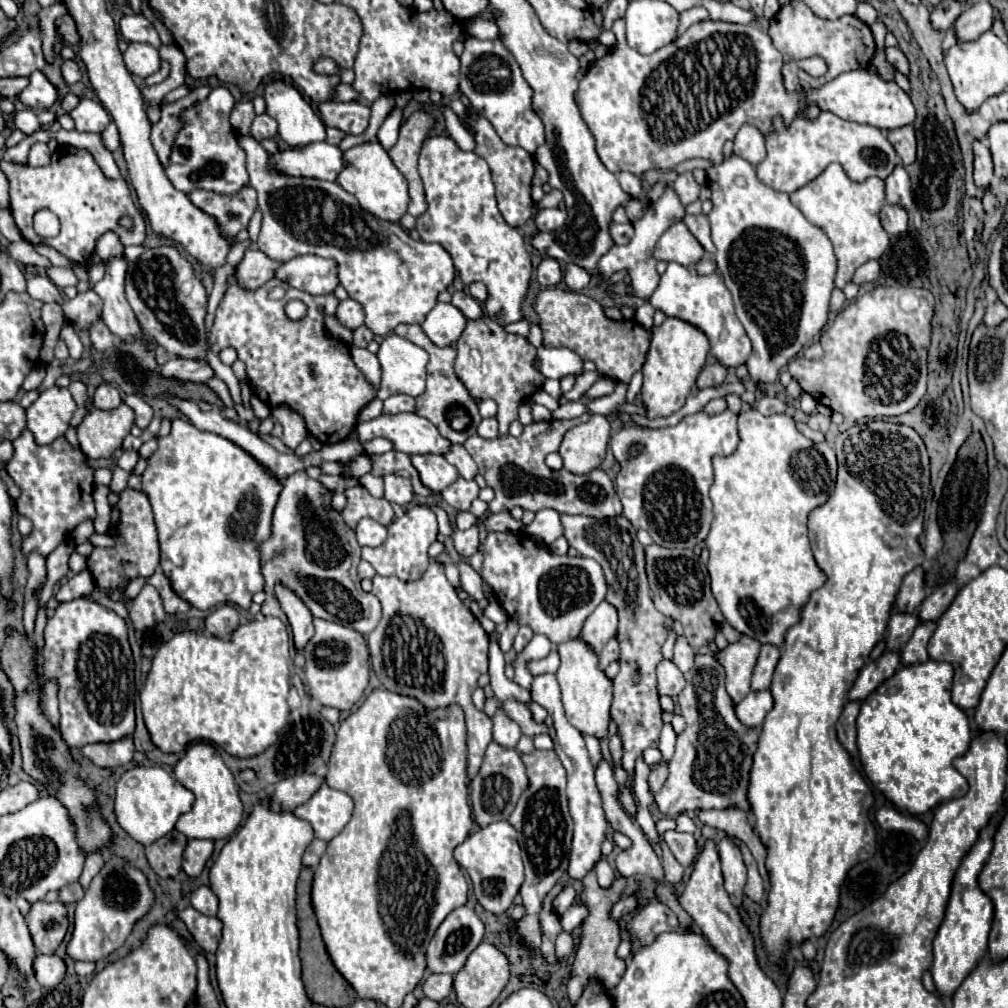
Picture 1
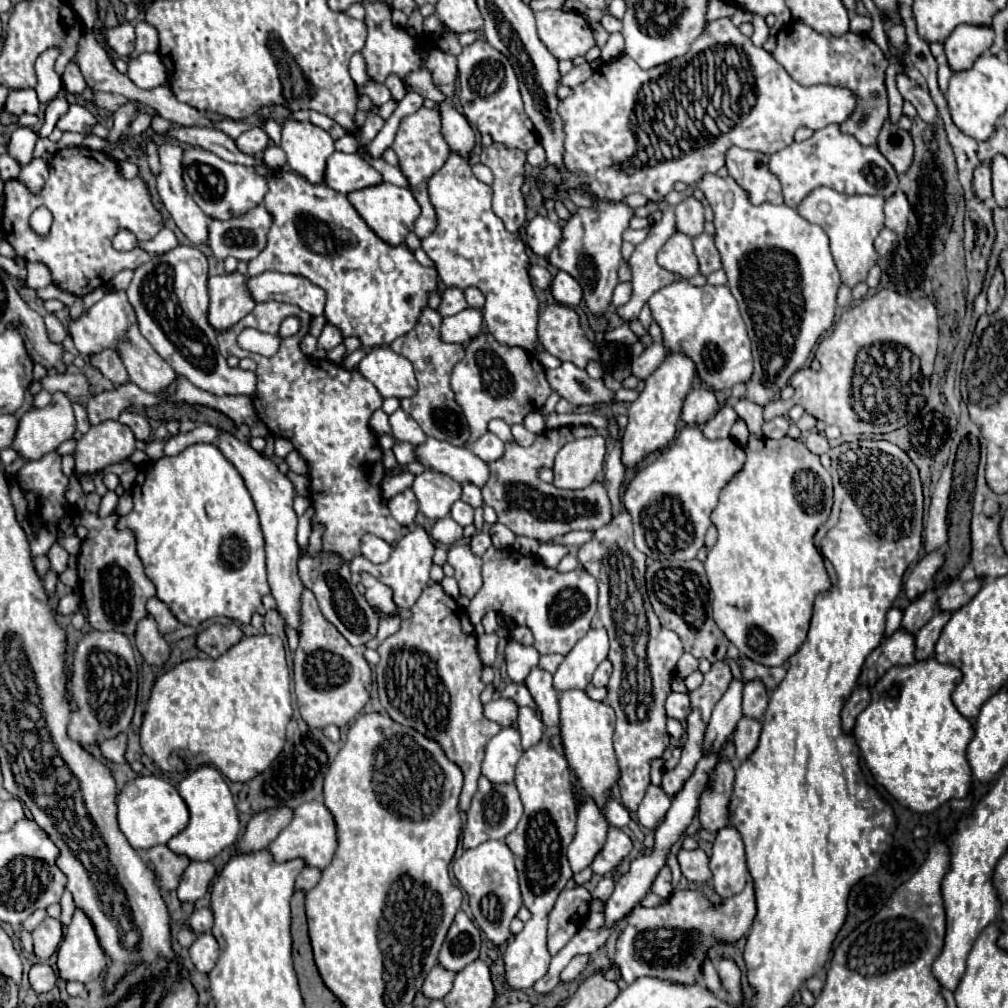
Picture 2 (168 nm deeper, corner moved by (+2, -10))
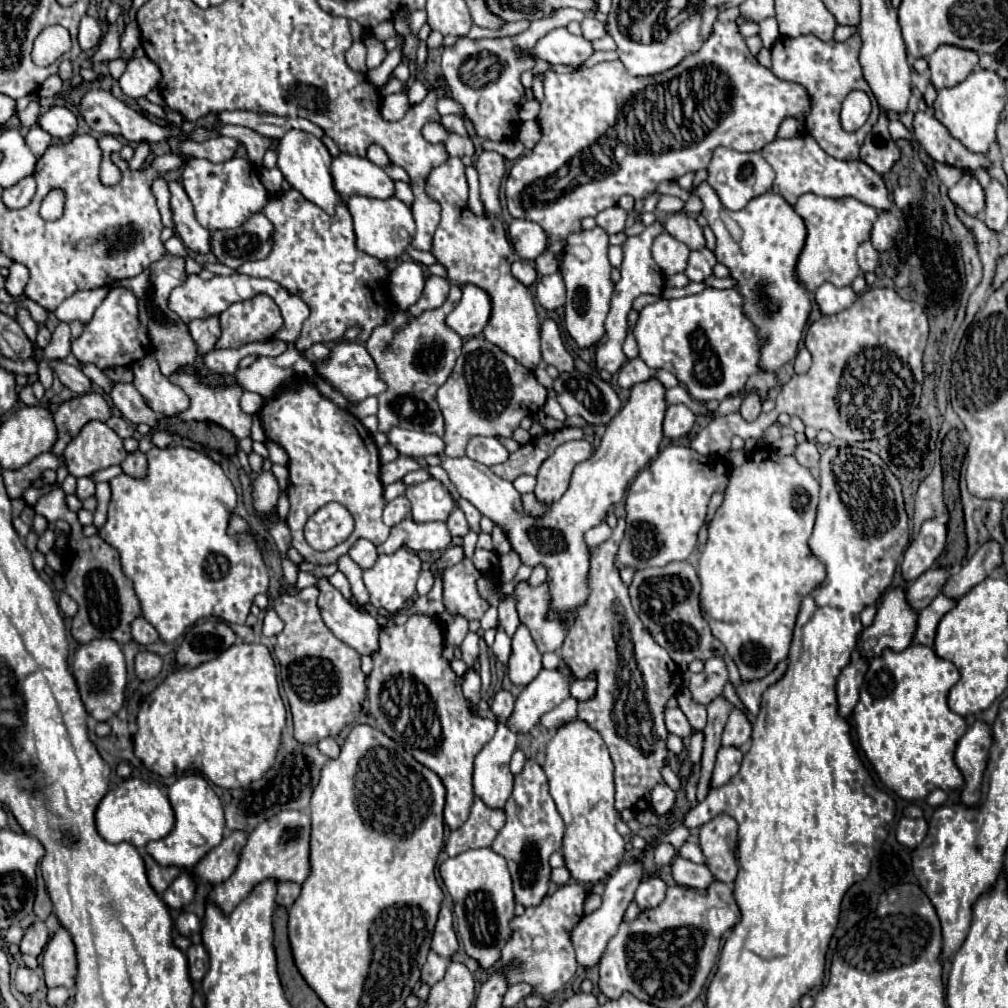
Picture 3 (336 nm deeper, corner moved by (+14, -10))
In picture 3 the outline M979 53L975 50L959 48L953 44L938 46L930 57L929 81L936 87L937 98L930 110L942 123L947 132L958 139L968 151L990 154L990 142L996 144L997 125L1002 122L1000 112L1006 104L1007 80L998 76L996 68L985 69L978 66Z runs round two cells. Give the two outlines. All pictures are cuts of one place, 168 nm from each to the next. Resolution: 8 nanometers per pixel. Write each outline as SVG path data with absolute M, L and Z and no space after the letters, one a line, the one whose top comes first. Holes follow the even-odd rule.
M953 44L938 46L938 49L927 57L929 81L937 91L952 87L969 76L972 69L979 65L978 60L979 53L975 50L959 48Z
M976 66L969 76L962 82L949 88L941 88L937 91L937 98L930 110L933 115L942 123L947 132L958 139L968 151L973 153L990 154L988 146L990 142L996 144L997 125L1002 122L1000 112L1006 104L1007 80L998 76L996 68L985 69Z

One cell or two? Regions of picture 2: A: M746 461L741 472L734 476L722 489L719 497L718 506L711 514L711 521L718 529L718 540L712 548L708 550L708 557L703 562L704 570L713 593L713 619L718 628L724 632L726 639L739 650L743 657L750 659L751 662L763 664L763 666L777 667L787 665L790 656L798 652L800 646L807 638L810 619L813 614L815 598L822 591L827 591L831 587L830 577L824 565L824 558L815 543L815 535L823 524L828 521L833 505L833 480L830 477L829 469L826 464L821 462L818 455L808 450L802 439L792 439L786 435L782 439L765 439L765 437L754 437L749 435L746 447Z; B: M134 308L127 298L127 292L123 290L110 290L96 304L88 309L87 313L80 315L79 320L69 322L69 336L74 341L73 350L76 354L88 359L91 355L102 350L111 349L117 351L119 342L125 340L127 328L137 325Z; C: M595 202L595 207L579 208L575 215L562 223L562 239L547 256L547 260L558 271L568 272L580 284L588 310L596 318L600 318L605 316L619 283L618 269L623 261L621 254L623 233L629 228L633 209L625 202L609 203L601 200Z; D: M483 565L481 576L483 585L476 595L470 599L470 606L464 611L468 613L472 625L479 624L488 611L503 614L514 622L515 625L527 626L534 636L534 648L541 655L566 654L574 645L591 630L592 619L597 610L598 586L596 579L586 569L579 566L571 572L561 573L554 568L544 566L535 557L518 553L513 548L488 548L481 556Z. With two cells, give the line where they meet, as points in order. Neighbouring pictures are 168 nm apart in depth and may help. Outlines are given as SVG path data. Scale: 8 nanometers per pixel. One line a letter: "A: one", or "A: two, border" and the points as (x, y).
A: one
B: one
C: one
D: one

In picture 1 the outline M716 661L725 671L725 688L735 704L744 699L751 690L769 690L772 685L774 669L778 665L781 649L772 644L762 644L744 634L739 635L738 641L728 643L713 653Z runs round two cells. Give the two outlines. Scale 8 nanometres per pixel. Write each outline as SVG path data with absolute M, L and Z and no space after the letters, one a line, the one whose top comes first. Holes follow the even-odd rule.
M739 635L738 641L728 643L713 653L725 671L725 688L738 704L751 692L751 678L760 655L760 642L752 636Z
M762 644L760 655L751 678L751 690L769 690L772 685L774 669L778 665L781 649L772 644Z

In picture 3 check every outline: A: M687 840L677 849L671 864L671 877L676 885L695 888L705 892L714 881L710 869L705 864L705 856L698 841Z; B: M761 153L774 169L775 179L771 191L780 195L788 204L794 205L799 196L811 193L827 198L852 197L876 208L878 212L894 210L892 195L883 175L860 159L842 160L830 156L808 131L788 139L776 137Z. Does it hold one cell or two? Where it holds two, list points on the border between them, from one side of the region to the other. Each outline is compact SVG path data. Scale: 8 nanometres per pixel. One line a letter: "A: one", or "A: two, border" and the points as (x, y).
A: two, border (677, 854), (693, 861), (704, 863)
B: one

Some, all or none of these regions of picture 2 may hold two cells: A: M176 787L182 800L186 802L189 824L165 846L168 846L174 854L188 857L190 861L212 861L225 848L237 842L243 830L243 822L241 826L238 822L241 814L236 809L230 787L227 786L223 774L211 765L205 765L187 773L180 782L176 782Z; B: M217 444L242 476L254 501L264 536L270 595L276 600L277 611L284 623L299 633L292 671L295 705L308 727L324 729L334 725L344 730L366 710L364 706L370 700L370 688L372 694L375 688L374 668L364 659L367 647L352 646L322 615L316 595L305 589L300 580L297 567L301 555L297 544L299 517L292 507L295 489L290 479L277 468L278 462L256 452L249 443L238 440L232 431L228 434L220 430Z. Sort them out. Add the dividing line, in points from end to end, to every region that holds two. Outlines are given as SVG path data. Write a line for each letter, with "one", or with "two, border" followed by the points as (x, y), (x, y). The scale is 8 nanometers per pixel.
A: one
B: two, border (305, 589), (300, 595), (298, 631)

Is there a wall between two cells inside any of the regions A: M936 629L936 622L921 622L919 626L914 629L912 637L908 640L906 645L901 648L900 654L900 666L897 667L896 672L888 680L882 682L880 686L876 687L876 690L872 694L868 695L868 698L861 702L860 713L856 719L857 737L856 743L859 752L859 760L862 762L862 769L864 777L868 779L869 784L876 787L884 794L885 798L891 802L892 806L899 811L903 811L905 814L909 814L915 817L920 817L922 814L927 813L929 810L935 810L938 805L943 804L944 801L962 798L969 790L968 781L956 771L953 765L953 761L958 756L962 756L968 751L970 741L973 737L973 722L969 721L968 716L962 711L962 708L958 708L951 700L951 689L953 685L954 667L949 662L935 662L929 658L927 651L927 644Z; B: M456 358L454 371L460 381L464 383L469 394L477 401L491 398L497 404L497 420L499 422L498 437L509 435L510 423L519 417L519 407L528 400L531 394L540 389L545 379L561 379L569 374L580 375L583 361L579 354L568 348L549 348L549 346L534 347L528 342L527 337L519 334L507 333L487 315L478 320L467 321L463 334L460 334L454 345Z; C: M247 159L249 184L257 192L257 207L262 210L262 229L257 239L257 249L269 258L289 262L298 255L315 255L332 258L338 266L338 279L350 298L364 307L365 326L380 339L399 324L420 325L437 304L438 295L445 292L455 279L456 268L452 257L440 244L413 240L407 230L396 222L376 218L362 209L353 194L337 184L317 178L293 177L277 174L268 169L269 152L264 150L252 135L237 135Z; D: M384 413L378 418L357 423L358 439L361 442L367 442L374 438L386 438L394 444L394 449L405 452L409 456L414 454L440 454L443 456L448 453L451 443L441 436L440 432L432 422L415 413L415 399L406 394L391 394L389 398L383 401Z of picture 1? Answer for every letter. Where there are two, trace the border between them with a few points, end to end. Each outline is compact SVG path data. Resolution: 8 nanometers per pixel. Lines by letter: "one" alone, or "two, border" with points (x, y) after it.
A: two, border (930, 659), (915, 663), (900, 666)
B: two, border (537, 347), (532, 365), (545, 378)
C: one
D: two, border (414, 412), (399, 412), (384, 413)

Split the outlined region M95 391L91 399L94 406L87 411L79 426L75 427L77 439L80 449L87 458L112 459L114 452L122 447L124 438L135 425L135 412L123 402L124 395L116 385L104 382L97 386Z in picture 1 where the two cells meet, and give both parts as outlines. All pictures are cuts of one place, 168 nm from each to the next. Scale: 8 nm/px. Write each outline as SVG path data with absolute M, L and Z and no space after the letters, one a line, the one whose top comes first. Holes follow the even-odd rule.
M101 383L95 391L91 403L100 410L112 410L123 402L124 395L119 391L119 387L112 383Z
M124 402L112 410L92 406L79 426L75 427L79 447L92 460L112 459L133 425L135 412Z

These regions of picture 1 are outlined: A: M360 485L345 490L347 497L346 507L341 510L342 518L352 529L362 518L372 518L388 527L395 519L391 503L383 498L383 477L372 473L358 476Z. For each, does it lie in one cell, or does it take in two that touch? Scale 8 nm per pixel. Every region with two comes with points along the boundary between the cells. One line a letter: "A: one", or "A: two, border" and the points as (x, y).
A: two, border (360, 485), (375, 497), (382, 498)

